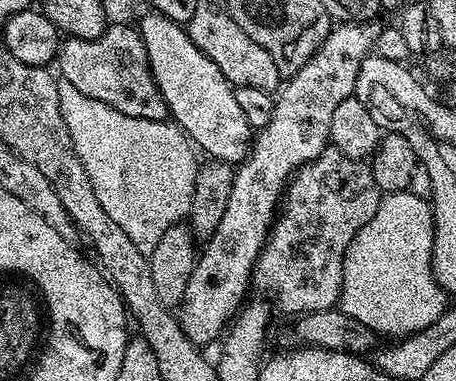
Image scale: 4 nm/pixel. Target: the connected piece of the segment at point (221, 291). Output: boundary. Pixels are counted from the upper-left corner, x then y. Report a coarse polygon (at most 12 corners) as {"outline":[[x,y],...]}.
{"outline":[[374,20],[335,25],[277,91],[176,310],[217,343],[300,167],[330,146]]}

